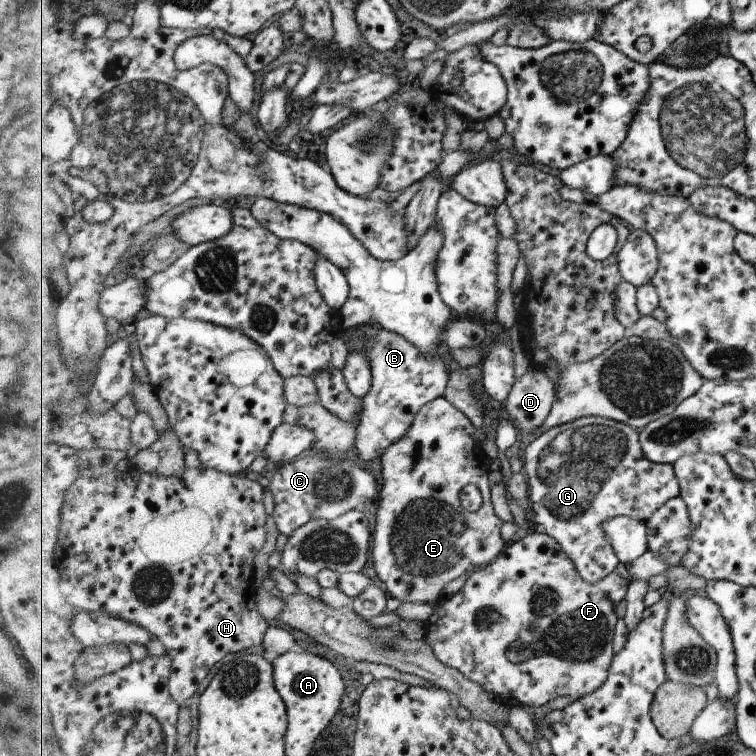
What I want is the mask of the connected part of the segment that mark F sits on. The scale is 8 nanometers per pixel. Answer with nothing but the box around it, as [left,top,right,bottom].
[426,529,629,708]

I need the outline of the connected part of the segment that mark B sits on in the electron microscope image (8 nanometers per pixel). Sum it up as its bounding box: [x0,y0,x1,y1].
[342,328,451,462]

